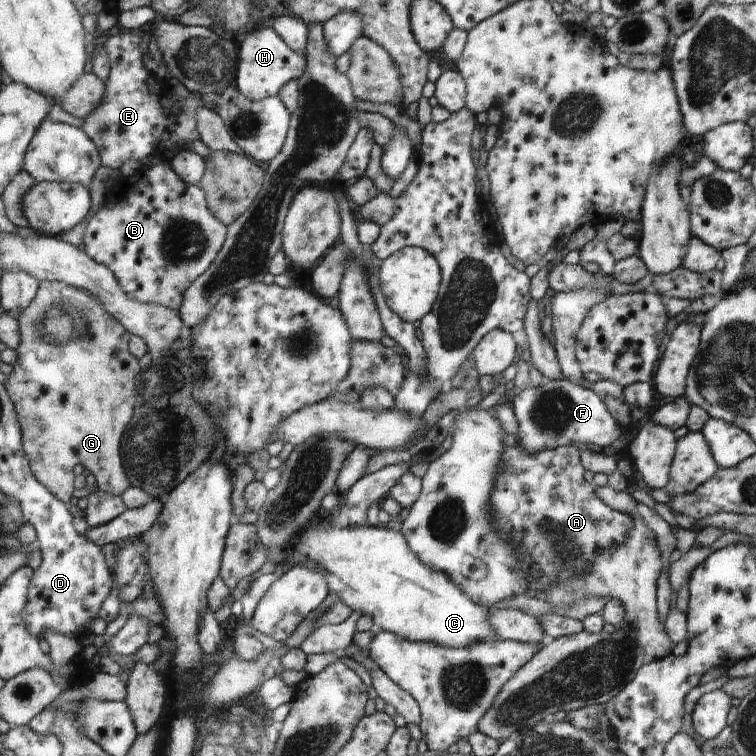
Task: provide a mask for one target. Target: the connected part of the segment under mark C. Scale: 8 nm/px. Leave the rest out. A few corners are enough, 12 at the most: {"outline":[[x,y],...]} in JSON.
{"outline":[[319,522],[285,562],[408,642],[499,639],[398,530]]}

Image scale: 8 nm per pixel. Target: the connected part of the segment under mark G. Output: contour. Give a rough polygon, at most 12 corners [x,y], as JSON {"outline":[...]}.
{"outline":[[42,280],[8,387],[31,467],[70,505],[78,464],[130,482],[132,334]]}

